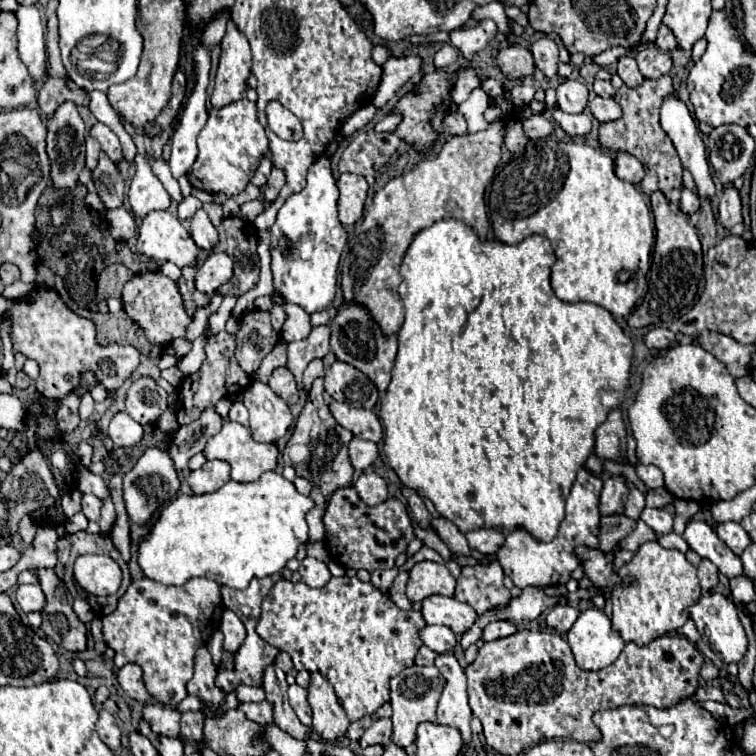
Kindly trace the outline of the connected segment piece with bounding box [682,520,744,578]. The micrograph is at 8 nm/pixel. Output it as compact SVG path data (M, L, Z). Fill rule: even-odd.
M692 520L686 526L686 532L682 534L682 538L688 542L688 546L700 558L708 558L724 576L734 578L734 576L744 574L740 558L736 554L732 554L732 550L728 550L728 546L724 546L724 542L720 542L720 538L712 530L712 526L708 526L706 522Z

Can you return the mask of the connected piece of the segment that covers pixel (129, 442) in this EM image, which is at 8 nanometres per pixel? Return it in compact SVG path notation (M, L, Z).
M126 412L114 414L108 426L108 436L114 440L114 446L134 446L142 440L142 426L132 420Z

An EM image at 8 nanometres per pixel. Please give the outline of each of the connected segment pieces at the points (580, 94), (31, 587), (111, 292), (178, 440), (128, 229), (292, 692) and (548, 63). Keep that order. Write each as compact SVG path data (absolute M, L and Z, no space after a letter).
M568 78L564 80L558 90L558 106L568 112L568 114L580 114L586 108L588 102L588 88L576 80L576 78Z
M22 584L18 586L18 592L16 592L16 600L20 604L20 608L24 612L42 612L44 606L46 606L46 600L44 600L44 592L38 584Z
M112 264L112 266L104 268L102 274L98 276L95 302L98 303L106 298L120 298L124 284L132 276L134 276L134 272L122 264Z
M212 408L204 410L202 416L196 422L192 422L188 426L182 426L174 434L174 438L168 446L168 454L172 456L176 470L178 472L186 470L188 460L194 454L202 452L204 446L206 446L206 440L212 438L214 434L218 434L220 428L222 428L222 416L218 416L216 410L212 410Z
M114 208L108 212L108 228L110 228L110 234L112 238L116 240L128 240L132 238L132 234L136 232L136 222L132 218L130 212L126 212L124 208Z
M292 684L292 686L288 686L288 698L290 698L290 704L292 704L294 712L298 714L300 722L306 726L312 726L312 710L306 700L306 690L300 688L298 684Z
M540 38L532 44L532 56L536 62L536 68L542 70L548 78L556 76L558 68L558 46L550 38Z

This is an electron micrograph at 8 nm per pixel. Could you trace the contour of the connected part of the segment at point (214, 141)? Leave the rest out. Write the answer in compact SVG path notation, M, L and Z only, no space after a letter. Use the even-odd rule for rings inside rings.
M242 98L238 102L232 102L232 104L224 106L224 108L218 108L218 110L212 108L206 126L198 134L198 158L188 172L188 180L198 190L204 190L204 192L210 192L210 194L224 192L228 196L236 196L250 182L250 178L252 178L254 170L258 168L260 158L264 156L266 150L268 150L268 140L266 140L264 128L260 126L260 122L256 118L256 104L254 102L250 102L248 98Z

